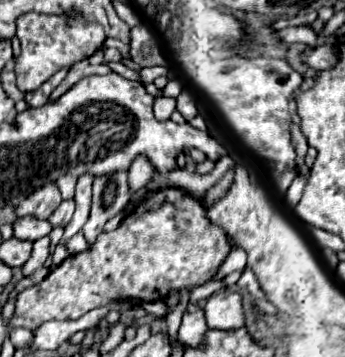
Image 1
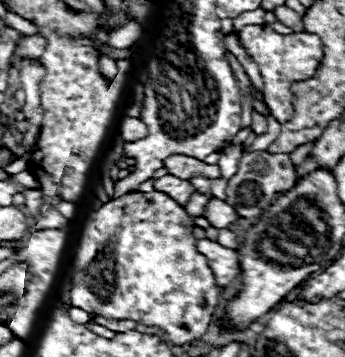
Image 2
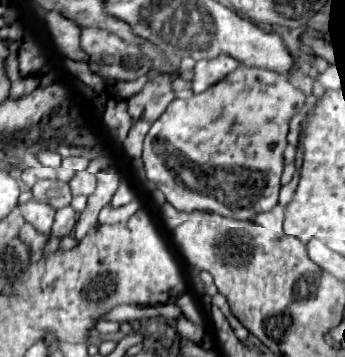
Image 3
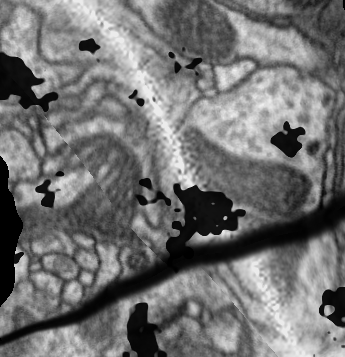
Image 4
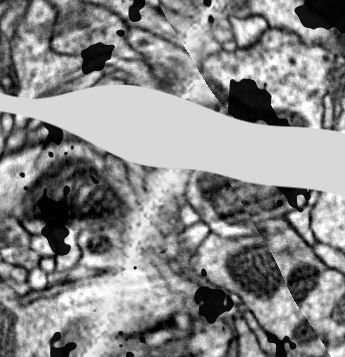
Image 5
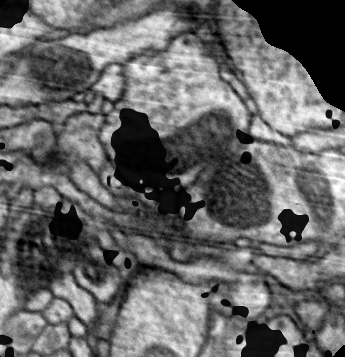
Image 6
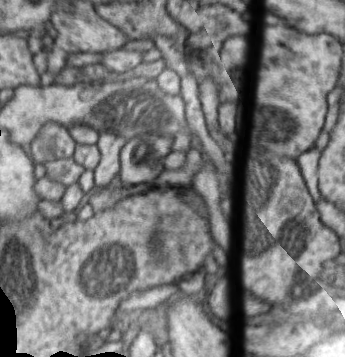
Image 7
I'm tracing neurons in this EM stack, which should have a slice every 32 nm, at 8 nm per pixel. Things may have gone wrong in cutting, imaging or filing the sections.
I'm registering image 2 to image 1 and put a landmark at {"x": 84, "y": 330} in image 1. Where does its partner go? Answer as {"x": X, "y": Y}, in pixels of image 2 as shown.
{"x": 23, "y": 98}

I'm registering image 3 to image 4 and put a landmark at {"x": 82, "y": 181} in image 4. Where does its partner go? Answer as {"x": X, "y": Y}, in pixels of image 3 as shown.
{"x": 50, "y": 100}

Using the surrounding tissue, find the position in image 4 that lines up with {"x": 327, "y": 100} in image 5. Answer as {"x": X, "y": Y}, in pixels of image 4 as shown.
{"x": 330, "y": 155}

